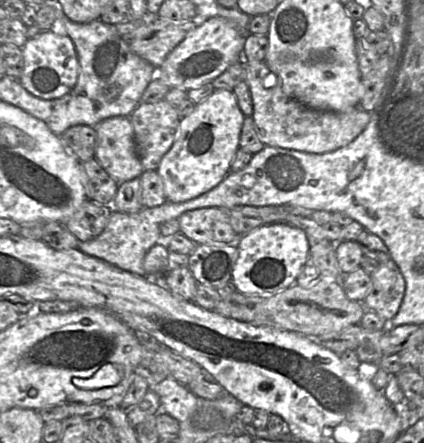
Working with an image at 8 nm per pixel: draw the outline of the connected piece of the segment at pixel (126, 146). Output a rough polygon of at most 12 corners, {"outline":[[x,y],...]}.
{"outline":[[129,117],[96,127],[95,158],[118,183],[140,177]]}

